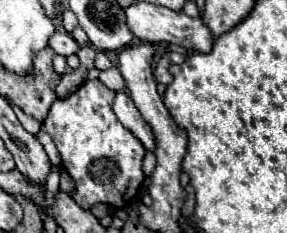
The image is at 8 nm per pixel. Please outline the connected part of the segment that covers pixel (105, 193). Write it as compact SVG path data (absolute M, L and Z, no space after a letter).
M88 79L72 95L54 99L42 123L42 129L52 137L62 155L62 167L76 183L72 199L86 209L96 203L106 203L114 209L130 205L138 197L144 179L142 159L146 149L140 139L116 119L112 111L114 97L116 91L108 89L100 79Z

